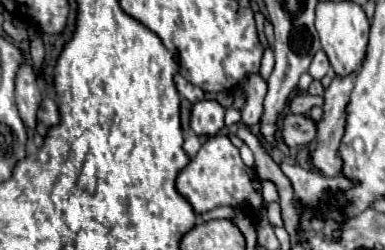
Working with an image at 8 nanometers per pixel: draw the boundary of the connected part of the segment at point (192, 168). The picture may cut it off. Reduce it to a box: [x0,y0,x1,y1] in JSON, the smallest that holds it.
[176,135,262,215]

